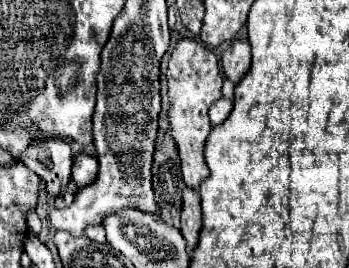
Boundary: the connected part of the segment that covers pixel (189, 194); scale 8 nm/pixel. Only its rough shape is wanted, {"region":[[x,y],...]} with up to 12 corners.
{"region":[[183,188],[181,234],[187,250],[195,248],[201,230],[199,194]]}

